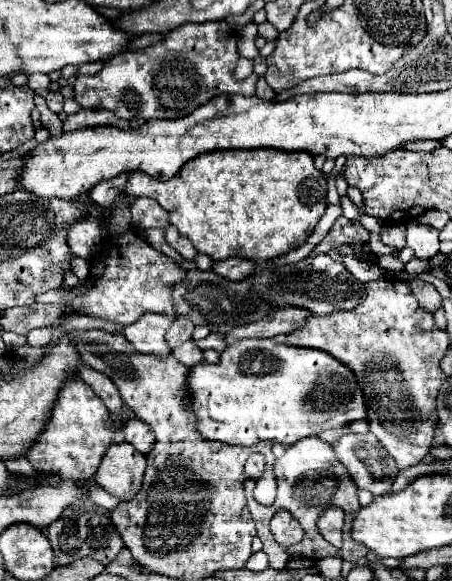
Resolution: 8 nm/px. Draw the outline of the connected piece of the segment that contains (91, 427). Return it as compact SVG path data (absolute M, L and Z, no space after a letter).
M71 376L57 392L51 418L47 420L41 436L37 436L35 444L27 450L25 458L33 464L35 470L43 474L87 480L93 478L103 458L103 452L109 448L115 432L117 430L109 424L109 412L107 408L103 408L103 402L95 396L95 392L91 392L91 388L83 380Z

